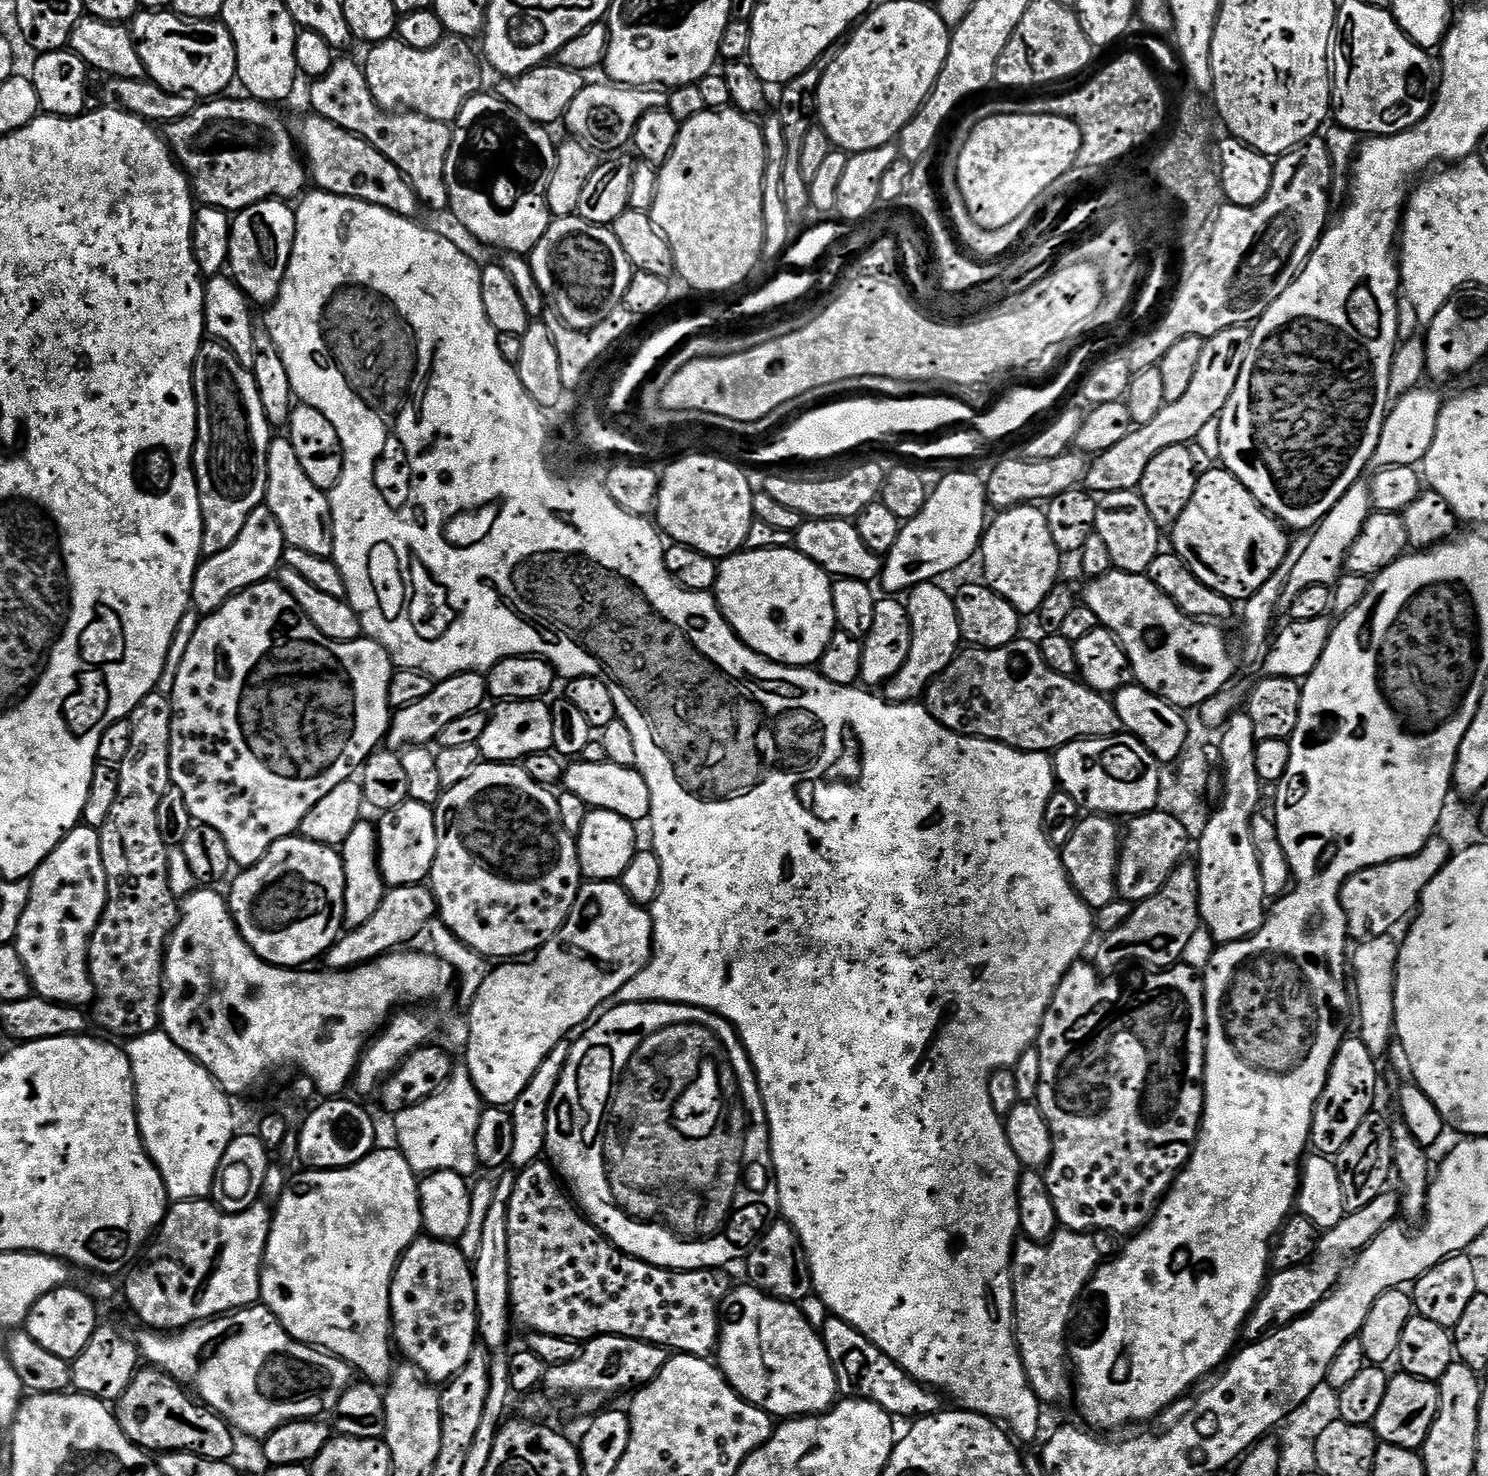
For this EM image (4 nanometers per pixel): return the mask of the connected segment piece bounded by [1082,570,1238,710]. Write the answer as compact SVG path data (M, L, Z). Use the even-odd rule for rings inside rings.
M1110 571L1105 576L1098 576L1087 581L1088 585L1085 586L1084 592L1082 588L1082 604L1083 607L1094 610L1094 614L1098 614L1101 625L1109 628L1113 634L1118 638L1118 642L1122 646L1122 650L1126 650L1126 658L1130 658L1130 666L1132 667L1132 675L1135 683L1145 688L1150 694L1156 695L1158 698L1162 698L1167 704L1173 704L1175 708L1181 710L1199 709L1200 705L1206 702L1207 699L1213 698L1220 691L1229 687L1233 683L1232 675L1238 672L1238 660L1235 656L1232 657L1232 648L1228 645L1228 640L1224 637L1223 627L1217 626L1212 622L1201 622L1195 620L1192 616L1187 616L1181 608L1175 604L1175 602L1169 598L1166 594L1162 594L1162 590L1158 590L1158 586L1155 582L1148 579L1144 574L1130 574L1129 572Z

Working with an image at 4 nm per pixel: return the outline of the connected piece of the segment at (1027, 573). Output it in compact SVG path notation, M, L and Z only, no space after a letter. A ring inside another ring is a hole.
M1019 504L1016 508L997 511L995 516L987 525L978 553L979 559L984 559L983 579L1020 613L1039 613L1042 602L1046 602L1046 594L1050 594L1061 579L1062 554L1058 546L1054 546L1054 538L1050 538L1046 511L1040 506Z

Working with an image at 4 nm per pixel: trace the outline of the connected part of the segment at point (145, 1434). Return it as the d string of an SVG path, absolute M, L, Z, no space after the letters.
M141 1367L121 1394L114 1411L117 1422L133 1444L149 1453L193 1452L211 1460L233 1459L237 1437L228 1421L193 1399L173 1376L168 1376L161 1368Z

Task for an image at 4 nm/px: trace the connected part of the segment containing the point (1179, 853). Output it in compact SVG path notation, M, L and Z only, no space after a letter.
M1157 810L1144 812L1141 816L1131 817L1132 824L1122 836L1120 846L1120 865L1116 871L1116 891L1119 899L1139 902L1158 894L1166 886L1166 878L1174 874L1179 864L1185 863L1190 846L1186 829L1176 816Z

